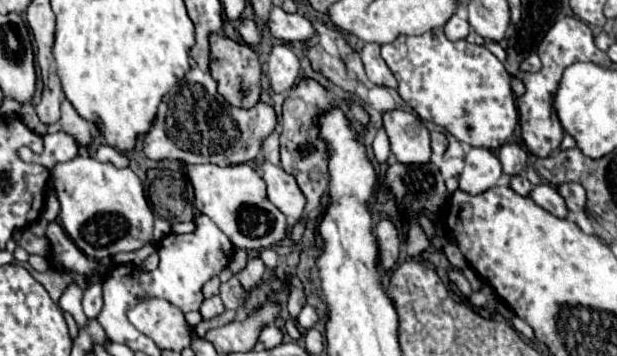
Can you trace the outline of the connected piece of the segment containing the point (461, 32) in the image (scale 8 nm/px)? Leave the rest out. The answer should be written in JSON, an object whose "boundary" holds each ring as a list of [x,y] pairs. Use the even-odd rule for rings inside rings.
{"boundary":[[[451,16],[449,20],[447,20],[447,24],[443,26],[443,30],[445,30],[445,36],[449,38],[449,40],[461,40],[461,38],[465,38],[467,34],[469,34],[469,22],[465,20],[465,18],[461,18],[461,16]]]}

